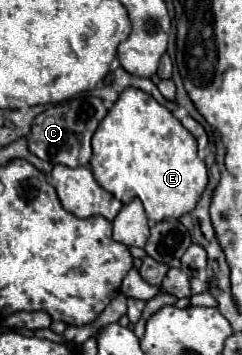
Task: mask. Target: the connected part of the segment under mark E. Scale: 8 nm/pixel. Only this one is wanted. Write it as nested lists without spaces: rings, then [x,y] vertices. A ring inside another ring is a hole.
[[[128,87],[100,121],[92,137],[92,173],[122,203],[140,197],[150,221],[182,217],[196,207],[208,183],[208,169],[196,155],[196,137],[152,95]]]

